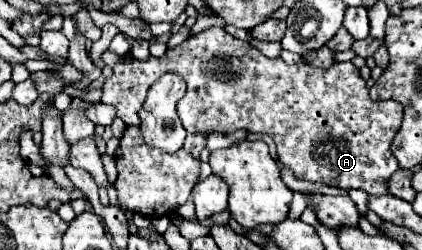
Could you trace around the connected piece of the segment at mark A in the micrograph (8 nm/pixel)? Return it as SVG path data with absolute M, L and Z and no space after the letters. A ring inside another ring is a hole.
M210 28L190 36L176 48L168 48L160 58L148 56L148 60L136 60L130 56L126 62L118 62L114 66L114 76L106 78L104 82L102 102L114 106L118 110L118 118L126 126L140 126L138 110L142 108L152 82L156 82L156 78L160 78L164 72L178 72L188 84L188 92L180 100L180 122L186 132L200 132L206 136L212 132L230 134L236 130L268 134L278 146L278 158L294 170L296 178L322 182L344 190L358 188L368 194L388 194L388 178L398 168L398 160L392 156L390 144L402 124L402 106L394 100L374 102L368 94L366 82L360 78L360 72L352 62L338 62L328 70L306 64L290 66L282 58L266 58L260 50L230 36L222 28ZM218 58L224 62L224 66L230 64L230 72L212 70L220 66L216 64Z

